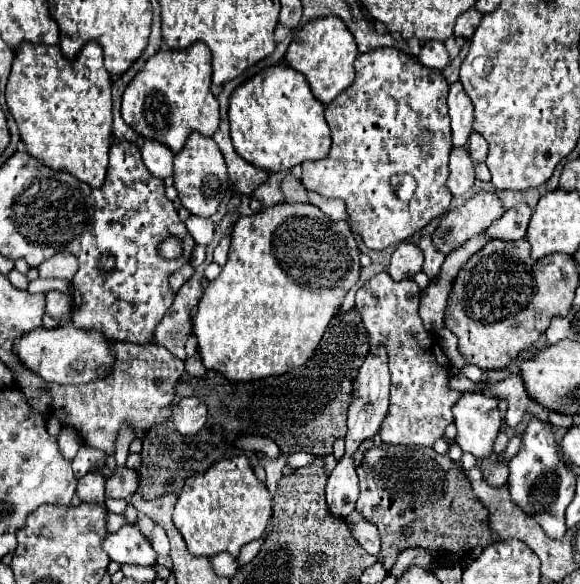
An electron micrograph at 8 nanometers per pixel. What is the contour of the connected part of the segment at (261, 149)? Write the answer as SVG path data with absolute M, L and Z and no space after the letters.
M287 65L261 69L229 97L231 139L237 153L267 171L289 171L307 159L323 159L331 147L331 131L323 117L325 105L315 99L301 73Z

